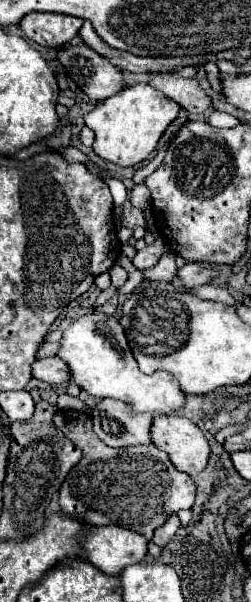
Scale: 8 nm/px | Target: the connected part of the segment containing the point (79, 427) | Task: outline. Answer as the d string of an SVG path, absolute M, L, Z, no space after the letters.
M59 411L53 417L53 423L63 435L73 441L81 451L83 457L81 461L69 471L67 479L63 481L63 487L59 489L59 505L63 513L73 513L73 517L85 517L87 523L91 525L119 525L131 531L137 531L145 535L147 539L153 537L155 529L161 527L171 515L175 515L181 509L191 509L195 501L195 483L189 475L181 473L175 469L175 465L169 461L169 457L157 449L155 445L137 445L129 449L113 449L107 447L95 433L93 433L93 423L89 421L89 415L81 411Z

